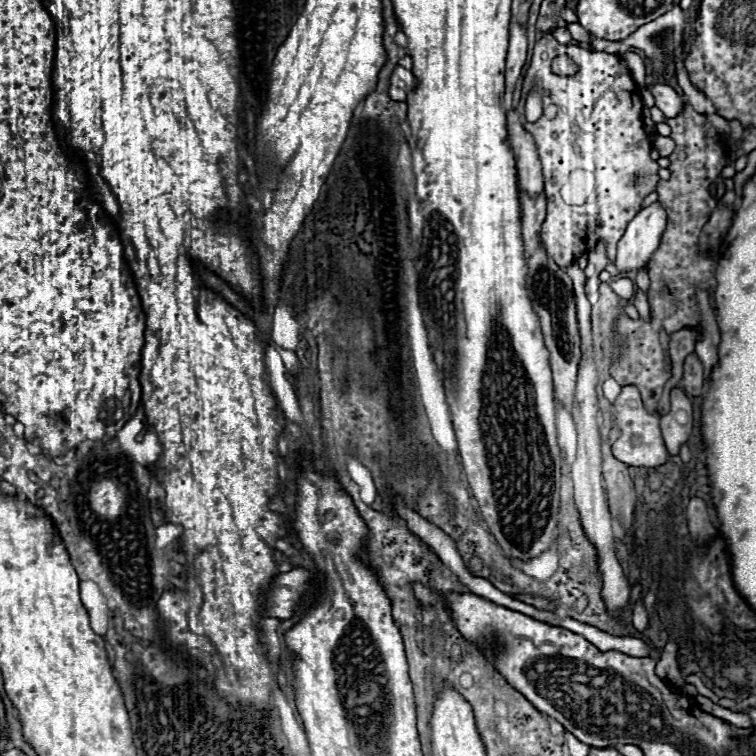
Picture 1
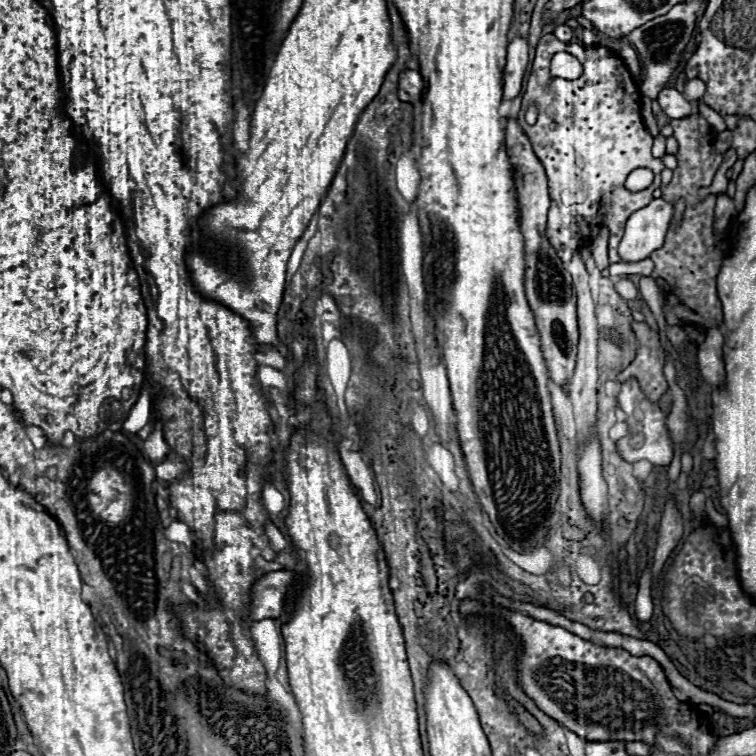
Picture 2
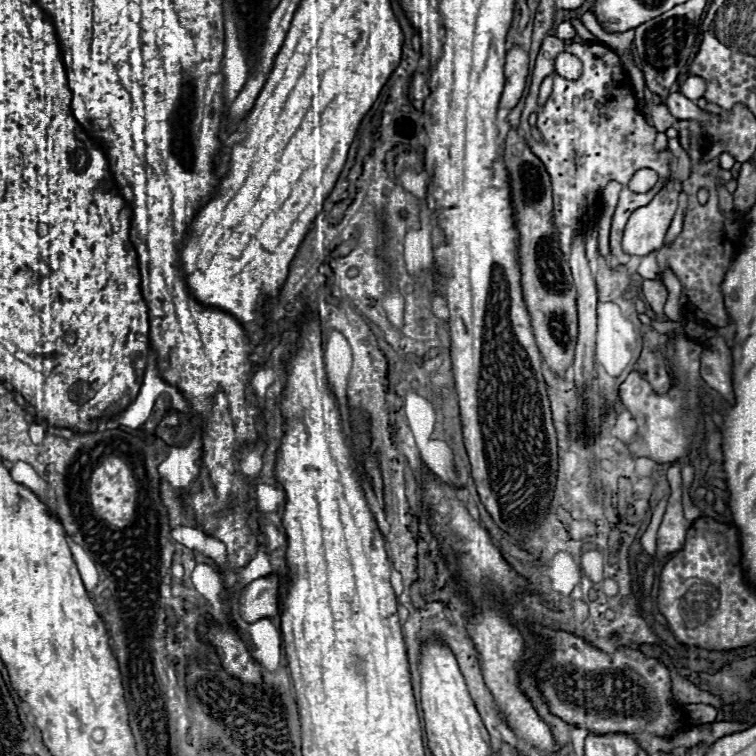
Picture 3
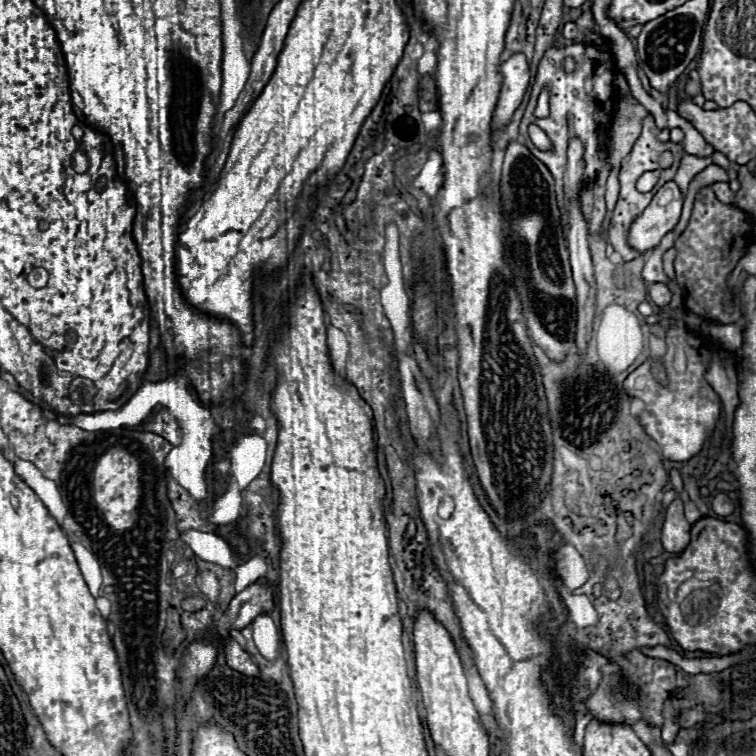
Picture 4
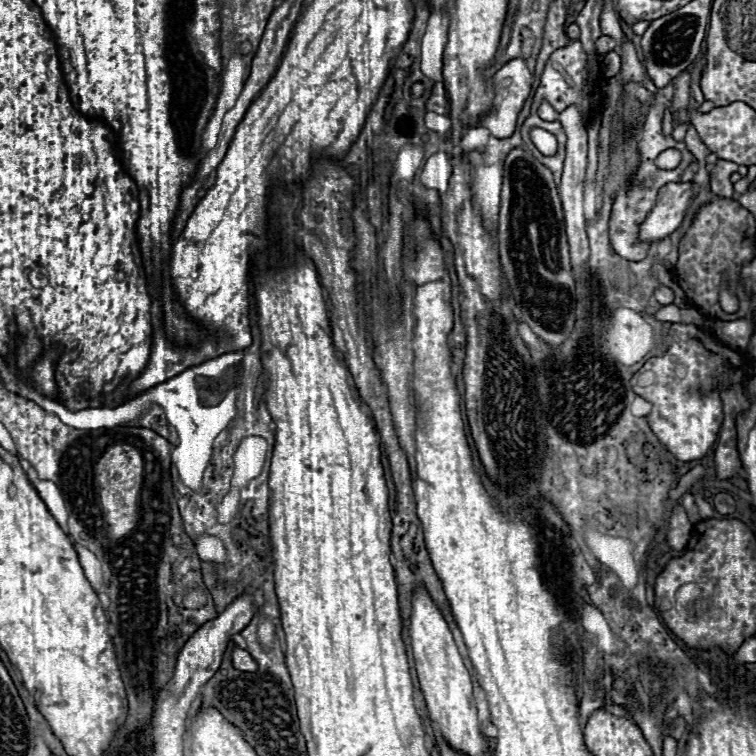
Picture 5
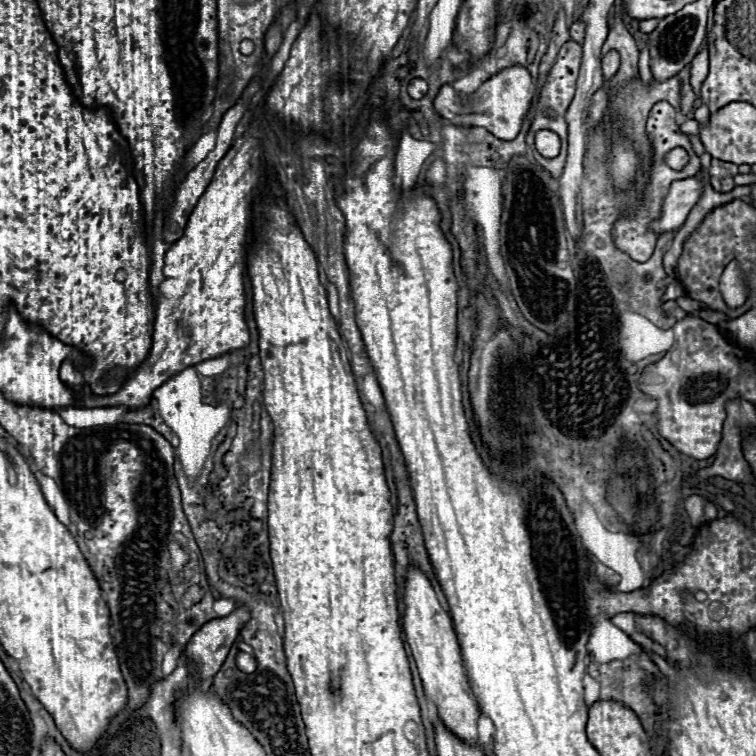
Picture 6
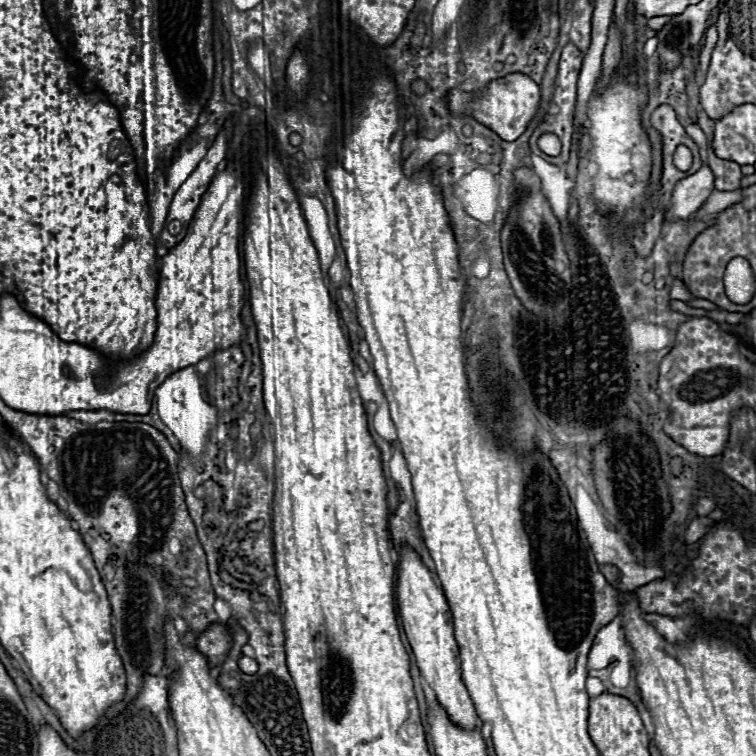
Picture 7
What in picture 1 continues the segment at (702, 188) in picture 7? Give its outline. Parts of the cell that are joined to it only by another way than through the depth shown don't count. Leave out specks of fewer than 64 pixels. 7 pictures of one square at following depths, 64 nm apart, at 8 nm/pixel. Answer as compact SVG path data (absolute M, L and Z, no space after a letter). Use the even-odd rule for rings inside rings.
M660 202L642 208L628 224L626 234L618 242L616 266L620 270L638 270L642 268L650 256L660 246L662 232L666 230L666 210Z

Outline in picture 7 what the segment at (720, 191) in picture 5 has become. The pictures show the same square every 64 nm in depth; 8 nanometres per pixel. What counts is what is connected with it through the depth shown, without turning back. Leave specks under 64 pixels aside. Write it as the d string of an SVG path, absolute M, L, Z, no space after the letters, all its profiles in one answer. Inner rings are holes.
M712 150L708 152L708 164L716 176L714 184L716 190L724 190L724 192L734 192L740 188L740 180L742 180L742 172L740 172L740 164L730 162L730 160L722 160L718 156L712 154Z

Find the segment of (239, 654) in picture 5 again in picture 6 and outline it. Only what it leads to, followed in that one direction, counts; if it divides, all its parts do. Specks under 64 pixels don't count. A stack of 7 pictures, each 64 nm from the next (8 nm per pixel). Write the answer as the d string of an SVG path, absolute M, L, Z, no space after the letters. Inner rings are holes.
M238 652L236 664L238 664L238 668L240 668L242 672L246 672L246 674L250 674L252 670L256 670L256 660L254 660L250 654L246 654L246 652Z

